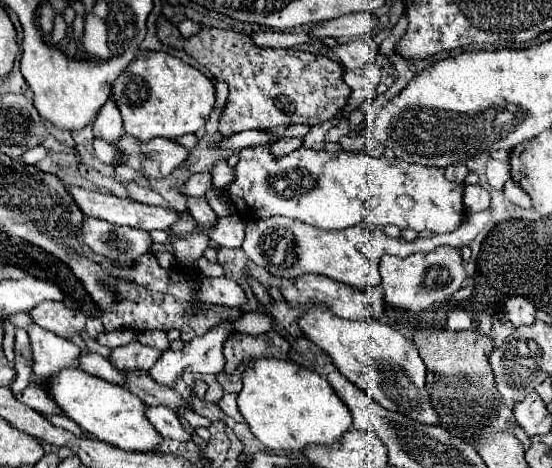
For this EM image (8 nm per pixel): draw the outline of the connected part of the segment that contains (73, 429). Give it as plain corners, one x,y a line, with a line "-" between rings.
58,415
58,417
48,417
48,419
52,421
52,425
60,427
60,429
66,429
66,431
70,431
70,433
76,435
76,437
84,437
84,431
82,431
70,417
66,417
66,415

